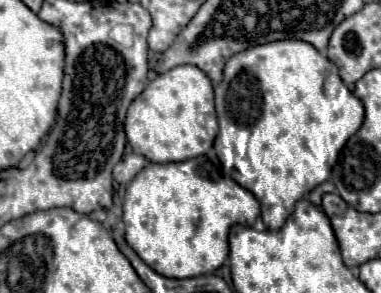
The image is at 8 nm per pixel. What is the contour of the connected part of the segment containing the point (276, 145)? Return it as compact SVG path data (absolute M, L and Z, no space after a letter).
M281 39L255 45L235 53L225 63L223 79L215 87L219 133L213 147L223 173L233 177L259 199L261 217L267 229L279 229L293 213L295 203L331 175L339 151L363 123L363 103L337 75L337 67L313 45L301 39Z

